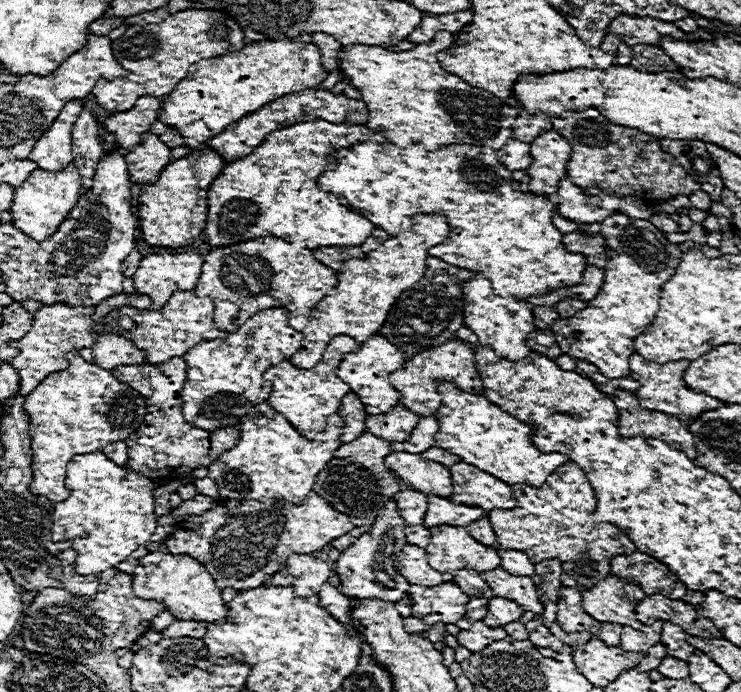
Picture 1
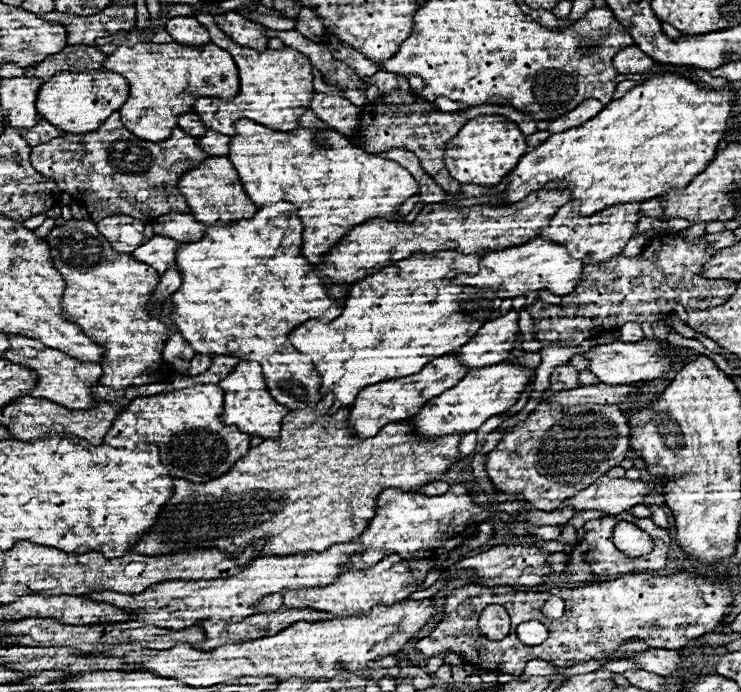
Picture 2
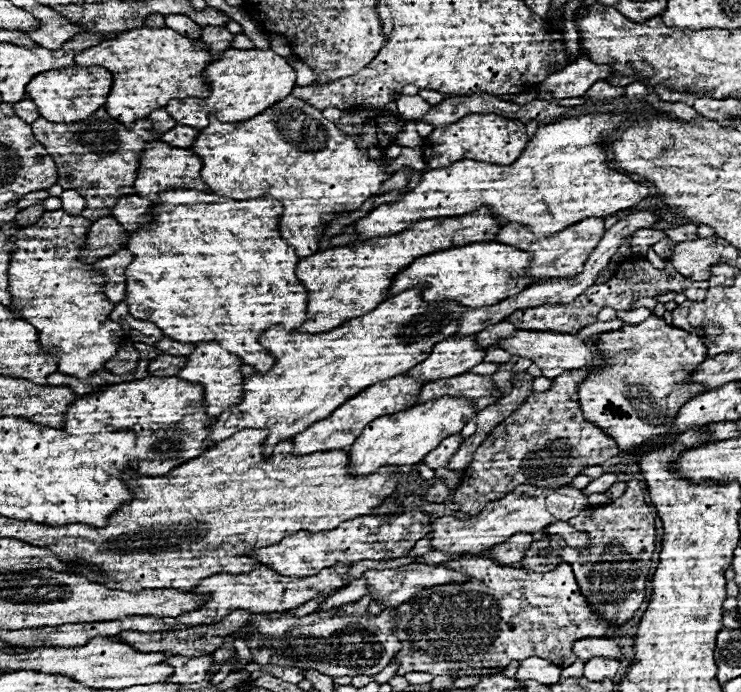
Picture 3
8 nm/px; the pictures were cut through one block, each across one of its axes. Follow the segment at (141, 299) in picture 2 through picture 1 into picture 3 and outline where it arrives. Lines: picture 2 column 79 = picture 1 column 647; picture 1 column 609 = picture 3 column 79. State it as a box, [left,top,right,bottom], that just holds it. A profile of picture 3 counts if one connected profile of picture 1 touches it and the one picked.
[8,210,124,378]

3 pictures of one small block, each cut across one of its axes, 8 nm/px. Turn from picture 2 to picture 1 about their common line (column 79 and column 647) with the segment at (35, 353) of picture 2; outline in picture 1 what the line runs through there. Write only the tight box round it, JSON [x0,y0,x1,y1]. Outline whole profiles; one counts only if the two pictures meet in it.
[630,352,724,424]

